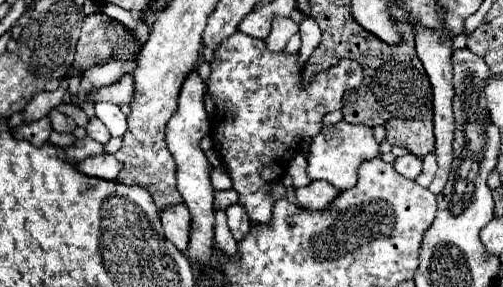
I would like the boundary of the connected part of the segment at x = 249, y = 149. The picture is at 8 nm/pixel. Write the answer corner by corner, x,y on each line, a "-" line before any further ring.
239,31
233,33
229,39
225,39
225,43
221,43
221,47
215,51
215,59
211,61
211,77
209,77
209,93
211,93
213,101
215,101
215,119
213,119
213,123
211,123
211,139
215,141
213,145
215,145
217,153
221,153
223,163
227,165
229,177
233,179
233,189
237,189
239,195
241,195
241,197
239,197
239,203
247,209
249,219
251,219
253,223
269,223
269,219
271,219
271,207
273,207
273,201
275,201
275,199
269,195
269,185
267,185
267,183
275,183
275,181
279,181
279,179
285,177
287,165
289,165
289,161
295,157
297,147
299,147
299,143
301,143
301,135
315,137
315,135
321,131
321,119
323,119
323,115
329,113
329,111
341,109
341,107
343,107
343,95
345,95
345,91
357,89
357,87
361,87
361,83
363,83
362,67
354,60
343,58
336,66
331,67
331,69
321,71
321,73
313,79
313,83
311,83
307,89
301,89
301,71
297,71
297,55
285,57
283,53
271,53
271,51
265,49
265,43
263,43
261,39
253,39
253,37
243,35
243,33
239,33

